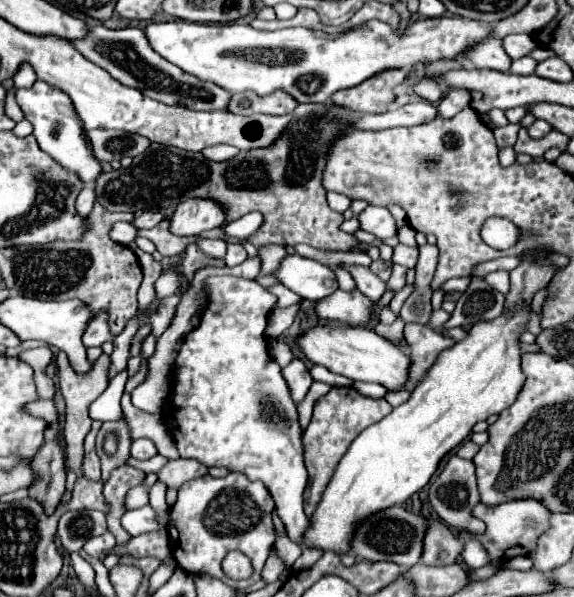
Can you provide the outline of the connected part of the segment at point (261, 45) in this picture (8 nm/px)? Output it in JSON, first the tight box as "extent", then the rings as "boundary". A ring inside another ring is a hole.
{"extent":[144,17,490,103],"boundary":[[[436,17],[414,21],[406,33],[398,37],[392,35],[392,29],[382,21],[368,21],[338,37],[304,27],[256,31],[240,23],[214,25],[190,21],[152,21],[146,25],[144,33],[150,47],[166,61],[230,93],[254,91],[258,95],[268,95],[276,89],[284,89],[298,103],[324,103],[332,93],[354,87],[384,69],[410,69],[424,61],[456,59],[468,45],[486,39],[490,29],[490,25],[472,19]]]}

